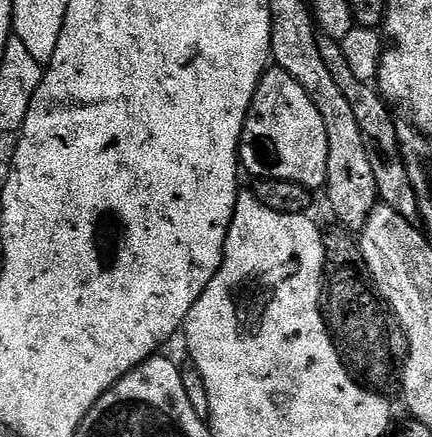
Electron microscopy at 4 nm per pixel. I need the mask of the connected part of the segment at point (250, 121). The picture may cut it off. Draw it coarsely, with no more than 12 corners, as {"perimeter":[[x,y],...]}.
{"perimeter":[[262,76],[243,164],[310,190],[328,182],[328,134],[309,91]]}

